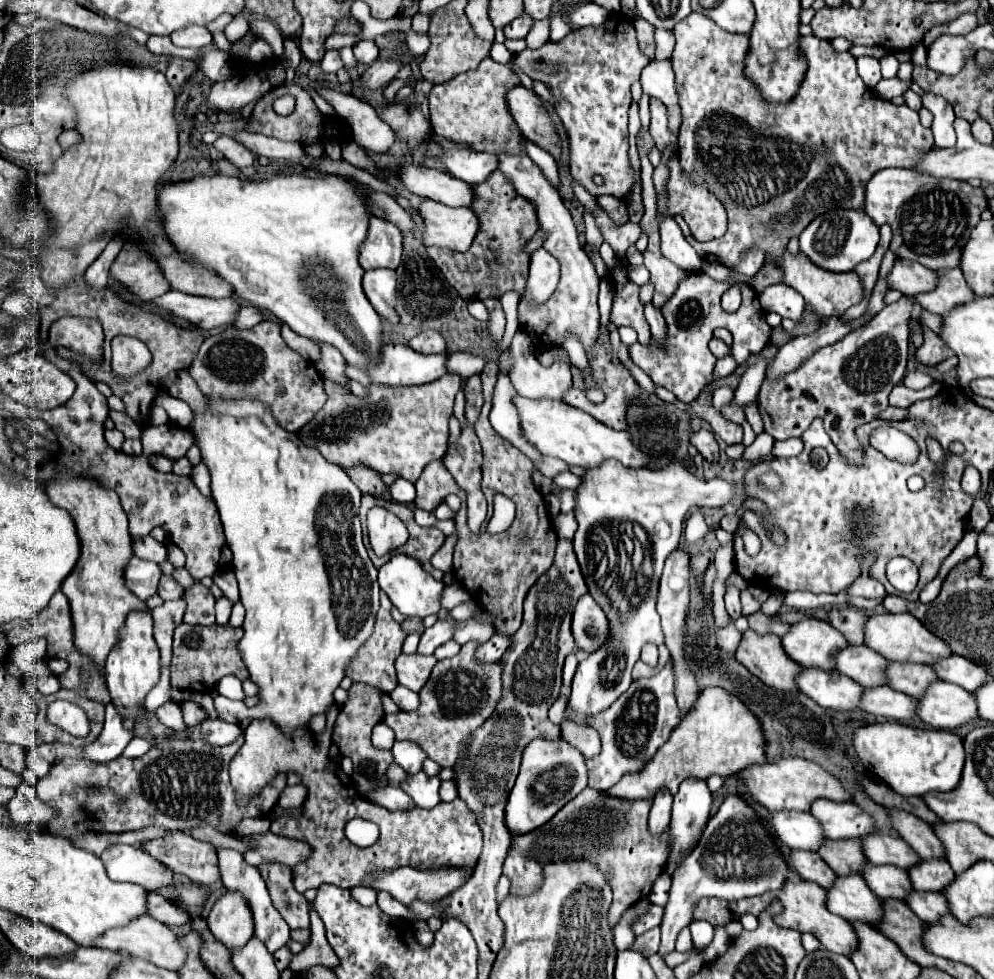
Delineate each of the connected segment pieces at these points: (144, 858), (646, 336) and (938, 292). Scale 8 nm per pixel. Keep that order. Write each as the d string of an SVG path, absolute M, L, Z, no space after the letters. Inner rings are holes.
M114 844L102 852L102 862L108 876L116 882L134 882L150 892L160 892L170 888L170 872L142 848Z
M628 282L624 286L624 292L616 292L610 322L616 326L632 326L638 332L638 342L644 346L650 346L650 328L646 326L644 318L644 306L638 300L638 286Z
M946 268L938 270L938 282L936 288L926 292L926 294L916 294L914 300L924 308L934 314L946 314L950 306L956 304L966 304L974 300L974 292L966 286L966 280L960 272L960 268Z

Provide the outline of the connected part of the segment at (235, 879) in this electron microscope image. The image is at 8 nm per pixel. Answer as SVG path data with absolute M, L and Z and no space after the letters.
M218 848L218 862L220 862L220 872L222 872L222 884L232 890L232 892L240 892L242 898L248 902L252 916L254 916L254 936L266 944L268 952L276 952L278 948L282 948L284 944L288 944L288 926L284 922L284 918L278 914L278 910L272 906L270 902L270 894L266 890L266 884L258 872L258 868L250 866L244 862L242 854L230 848Z

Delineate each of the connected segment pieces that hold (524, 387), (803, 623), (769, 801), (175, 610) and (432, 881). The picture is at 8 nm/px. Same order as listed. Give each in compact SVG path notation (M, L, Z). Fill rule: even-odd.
M516 330L514 334L514 340L510 344L510 356L510 380L520 396L560 400L562 394L572 386L570 360L562 358L556 360L550 368L544 368L534 358L530 336L522 334L522 330Z
M818 618L798 620L790 624L788 634L782 636L782 648L796 664L824 670L834 668L834 654L846 646L844 636Z
M796 756L782 758L778 762L754 764L746 770L738 772L736 776L740 778L742 788L750 794L750 798L768 810L786 808L786 810L806 812L816 798L830 798L836 802L848 802L850 800L850 794L846 794L842 784L832 774L822 770L818 764L804 760L804 758L796 758Z
M184 596L174 602L164 602L162 606L152 610L154 618L154 640L160 648L160 666L168 668L172 662L172 634L178 624L182 624L186 610Z
M396 868L378 872L370 884L376 892L388 892L394 900L410 906L414 900L434 902L448 896L466 882L466 870L456 868L436 868L436 870L416 870L416 868Z

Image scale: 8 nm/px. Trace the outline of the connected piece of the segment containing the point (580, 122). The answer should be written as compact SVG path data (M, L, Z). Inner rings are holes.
M610 14L604 24L600 26L586 26L570 32L564 40L556 42L556 46L544 44L538 50L522 50L514 56L514 62L534 80L540 80L548 86L548 90L554 96L554 110L560 116L568 138L570 138L570 172L572 176L586 186L586 190L594 196L600 194L612 194L622 200L626 200L632 184L638 180L638 172L632 170L628 160L628 108L630 108L630 86L640 80L640 72L644 66L648 66L648 56L642 52L634 22L626 18L624 14ZM538 62L544 62L556 66L556 72L546 72L538 68ZM600 174L604 178L602 186L596 186L592 182L592 176Z

